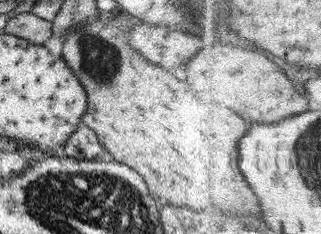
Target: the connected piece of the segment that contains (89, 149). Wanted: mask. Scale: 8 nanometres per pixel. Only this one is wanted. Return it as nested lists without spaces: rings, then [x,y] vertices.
[[[85,125],[78,127],[66,138],[61,156],[75,160],[92,160],[102,156],[102,147],[98,144],[95,133]]]

